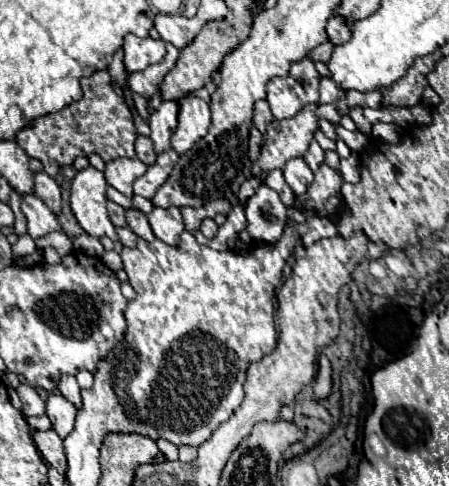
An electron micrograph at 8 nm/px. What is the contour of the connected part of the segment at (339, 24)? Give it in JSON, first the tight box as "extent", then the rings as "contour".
{"extent":[326,16,354,44],"contour":[[[332,16],[326,24],[326,32],[328,32],[328,38],[334,42],[334,44],[344,44],[346,40],[350,40],[350,32],[352,32],[352,26],[354,26],[354,20],[346,20],[342,16]]]}

